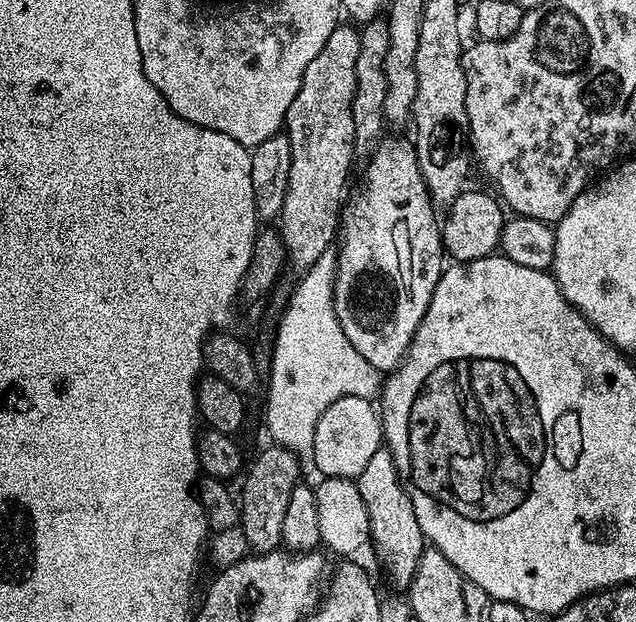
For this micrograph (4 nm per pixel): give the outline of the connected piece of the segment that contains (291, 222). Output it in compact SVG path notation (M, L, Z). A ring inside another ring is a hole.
M341 23L334 31L330 31L326 47L322 47L322 51L314 55L310 67L306 67L306 75L302 75L302 87L298 87L298 95L294 95L294 103L290 103L286 118L286 134L292 158L289 187L285 191L285 202L282 203L278 218L278 232L284 241L287 264L291 268L293 265L300 275L308 272L308 268L318 259L318 255L322 255L322 251L333 248L338 237L340 214L346 204L344 188L348 185L348 172L354 169L355 125L352 108L356 89L355 60L358 59L361 30L347 24Z

